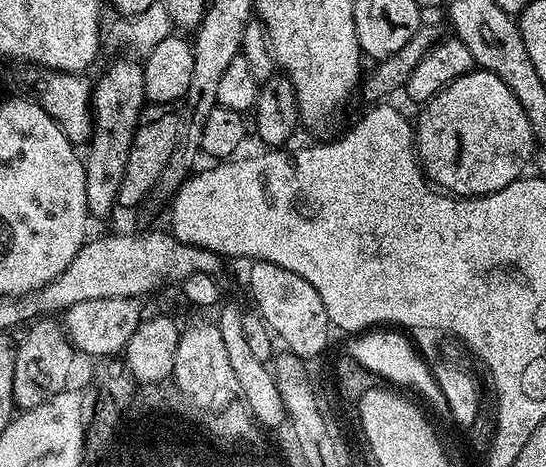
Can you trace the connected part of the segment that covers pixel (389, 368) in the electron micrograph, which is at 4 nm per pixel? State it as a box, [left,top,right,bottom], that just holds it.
[345,327,450,418]

